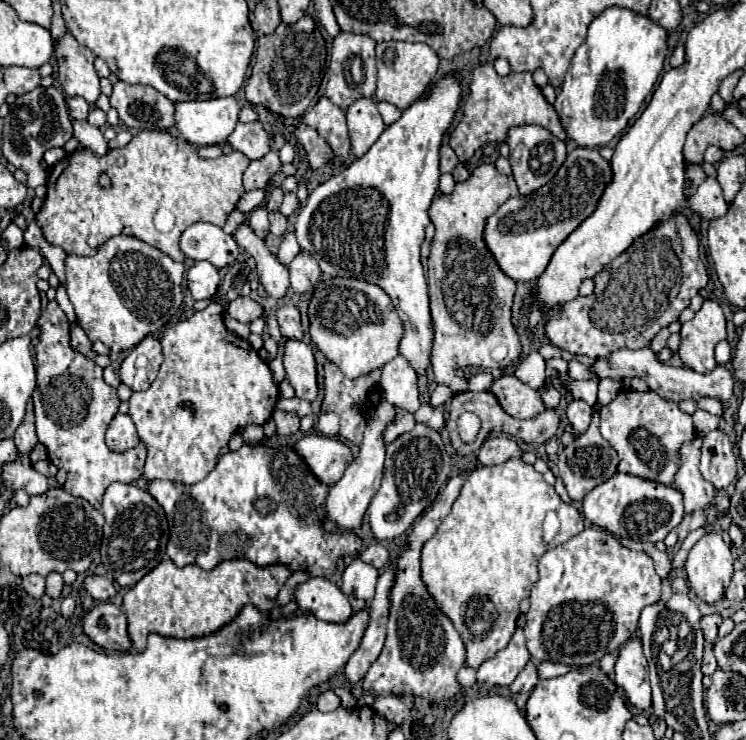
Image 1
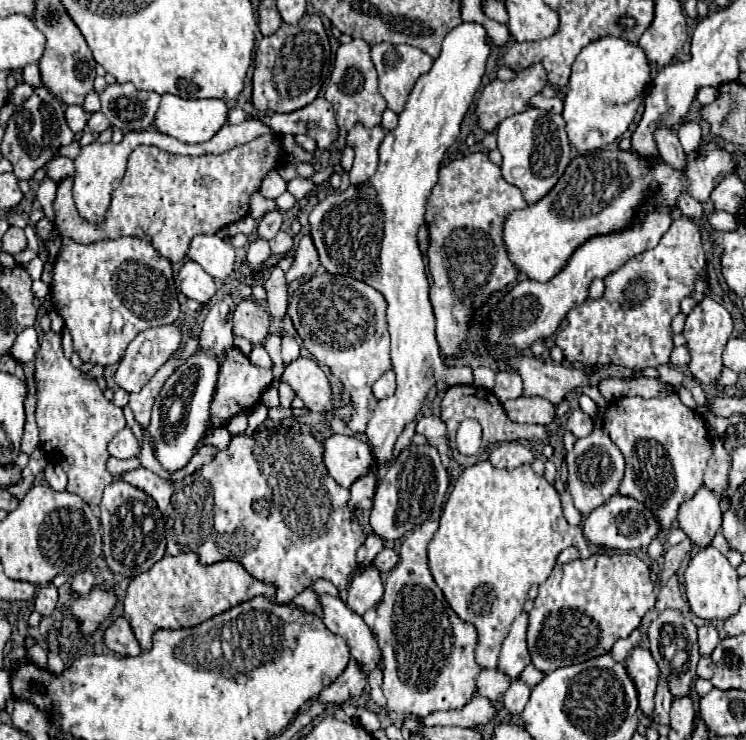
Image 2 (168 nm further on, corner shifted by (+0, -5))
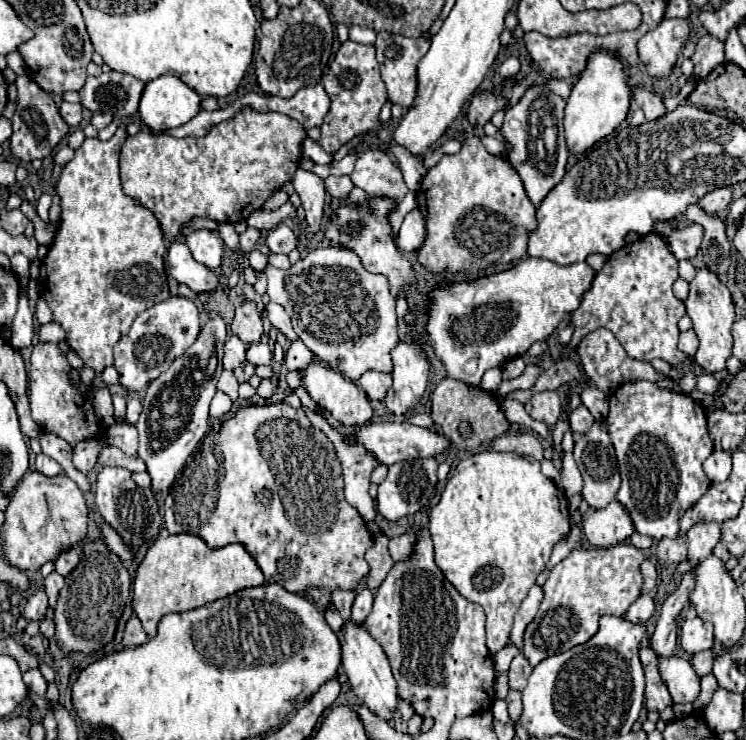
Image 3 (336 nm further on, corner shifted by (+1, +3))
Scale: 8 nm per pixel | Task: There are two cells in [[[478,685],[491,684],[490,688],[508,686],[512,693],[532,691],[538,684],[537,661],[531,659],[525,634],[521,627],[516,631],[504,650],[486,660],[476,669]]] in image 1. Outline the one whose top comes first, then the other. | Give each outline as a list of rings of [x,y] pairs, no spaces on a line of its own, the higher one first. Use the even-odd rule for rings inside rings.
[[[517,627],[508,646],[476,669],[476,681],[480,686],[484,682],[491,684],[490,688],[509,687],[530,659],[523,629]]]
[[[530,659],[520,674],[518,674],[518,677],[514,679],[514,682],[510,684],[509,690],[512,693],[532,691],[536,684],[538,684],[538,681],[537,661]]]

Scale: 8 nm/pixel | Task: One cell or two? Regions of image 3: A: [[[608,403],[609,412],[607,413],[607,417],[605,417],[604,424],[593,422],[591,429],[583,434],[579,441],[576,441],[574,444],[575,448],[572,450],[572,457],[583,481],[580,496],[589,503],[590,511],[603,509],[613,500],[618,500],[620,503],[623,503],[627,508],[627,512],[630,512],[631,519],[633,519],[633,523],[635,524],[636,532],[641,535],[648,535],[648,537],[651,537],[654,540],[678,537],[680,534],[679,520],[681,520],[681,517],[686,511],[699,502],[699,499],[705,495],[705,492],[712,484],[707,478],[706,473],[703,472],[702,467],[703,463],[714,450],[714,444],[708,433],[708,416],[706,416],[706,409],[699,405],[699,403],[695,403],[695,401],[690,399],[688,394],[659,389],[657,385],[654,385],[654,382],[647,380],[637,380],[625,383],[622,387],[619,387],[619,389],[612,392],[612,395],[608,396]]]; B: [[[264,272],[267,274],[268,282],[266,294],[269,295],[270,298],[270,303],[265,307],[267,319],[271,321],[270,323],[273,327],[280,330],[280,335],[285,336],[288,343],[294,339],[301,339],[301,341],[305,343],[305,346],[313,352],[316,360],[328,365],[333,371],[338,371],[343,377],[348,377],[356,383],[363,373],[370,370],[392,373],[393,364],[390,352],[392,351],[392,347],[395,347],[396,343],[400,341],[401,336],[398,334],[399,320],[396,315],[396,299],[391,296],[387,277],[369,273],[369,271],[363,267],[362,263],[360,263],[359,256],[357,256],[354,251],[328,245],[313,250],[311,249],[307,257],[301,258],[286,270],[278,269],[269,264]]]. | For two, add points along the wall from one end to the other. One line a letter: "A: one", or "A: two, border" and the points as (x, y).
A: two, border (604, 423), (610, 436), (619, 473), (620, 482), (615, 494), (616, 499)
B: two, border (270, 302), (274, 301), (284, 309), (298, 338)

